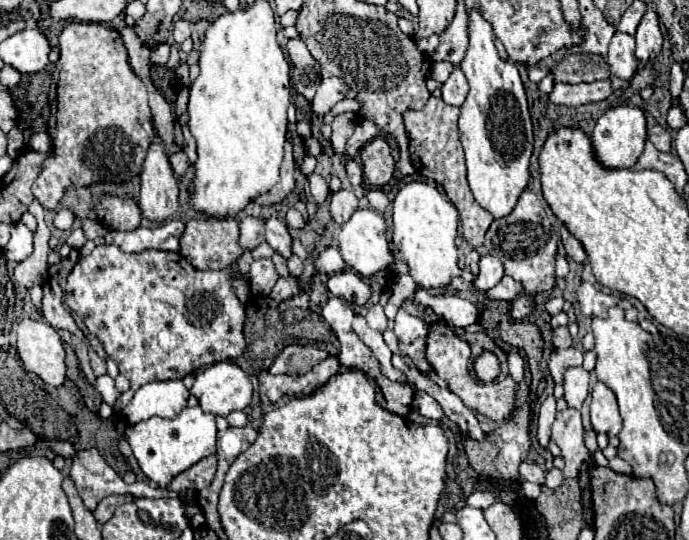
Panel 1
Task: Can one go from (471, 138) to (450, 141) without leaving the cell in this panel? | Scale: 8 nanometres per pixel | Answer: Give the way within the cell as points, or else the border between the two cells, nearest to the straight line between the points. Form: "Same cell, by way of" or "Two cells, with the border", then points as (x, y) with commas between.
Two cells, with the border (460, 108), (461, 113), (458, 127), (460, 141), (465, 153), (467, 180), (474, 194), (474, 199), (493, 215)

